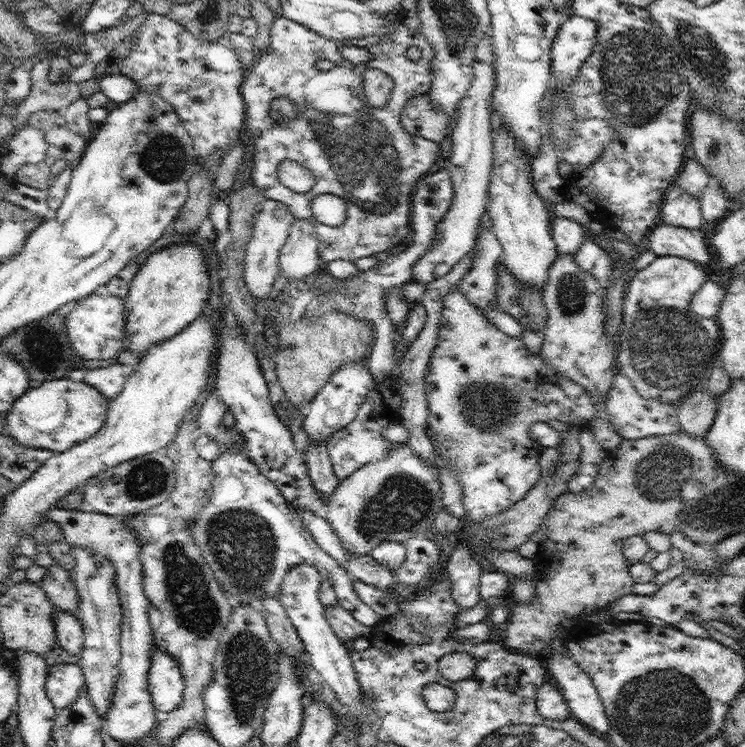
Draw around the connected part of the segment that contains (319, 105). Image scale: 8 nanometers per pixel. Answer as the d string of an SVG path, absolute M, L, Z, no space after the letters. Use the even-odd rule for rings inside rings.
M399 13L396 15L400 16L398 19L401 19L401 22L398 22L398 24L392 24L392 27L394 27L394 34L392 34L392 36L386 36L386 38L382 38L382 36L366 36L366 38L352 38L352 40L348 40L347 42L343 42L342 40L328 40L328 38L324 38L324 36L316 34L314 30L306 28L304 24L290 20L282 15L281 17L276 18L272 25L270 31L270 45L268 45L268 49L266 49L266 51L262 51L262 54L256 60L257 63L249 69L246 78L242 83L241 91L246 104L245 127L250 129L252 140L254 140L254 148L256 149L256 154L254 154L254 169L252 170L252 185L260 189L263 199L276 200L283 203L288 206L294 219L301 219L312 224L314 230L316 230L316 234L318 235L318 240L320 240L320 258L326 262L336 259L344 259L354 262L360 258L375 255L378 252L388 251L392 246L396 246L403 242L405 238L410 238L410 234L413 230L411 228L411 195L414 192L418 180L428 173L428 170L432 165L436 164L440 155L440 145L438 143L431 142L424 137L413 136L411 133L406 132L406 130L404 130L404 126L400 124L400 113L402 113L404 105L407 104L407 100L414 96L427 93L428 89L430 89L430 85L432 85L432 66L430 66L430 61L432 61L433 52L425 36L421 32L418 32L418 34L416 34L416 32L414 32L414 34L412 34L412 32L408 32L408 26L406 26L404 20L401 18L401 14ZM343 44L366 48L366 50L372 54L372 58L370 58L369 62L354 64L342 57L340 46ZM412 46L416 46L416 48L420 50L419 54L421 54L421 56L418 60L411 59L406 55L406 50L408 50L408 48L412 48ZM321 59L331 60L334 62L334 68L328 71L319 70L316 64L318 60ZM368 67L378 68L382 70L382 72L389 74L394 80L394 88L392 89L390 98L388 99L388 102L386 102L386 106L384 106L384 108L375 108L374 106L370 106L370 102L368 102L368 100L366 100L366 96L364 96L364 69ZM278 97L288 97L288 99L296 105L296 109L298 109L298 116L296 116L292 122L288 122L288 124L284 124L284 122L276 122L276 120L272 120L272 118L270 118L270 112L268 112L268 109L270 109L270 103L272 103L274 98ZM285 159L294 160L295 162L306 166L306 168L308 168L315 177L315 186L308 190L308 192L305 192L305 194L294 192L286 186L283 186L278 181L277 173L279 172L279 165L282 163L282 160ZM320 194L334 194L345 201L347 216L344 223L340 226L326 226L326 224L320 224L313 218L311 210L312 200Z

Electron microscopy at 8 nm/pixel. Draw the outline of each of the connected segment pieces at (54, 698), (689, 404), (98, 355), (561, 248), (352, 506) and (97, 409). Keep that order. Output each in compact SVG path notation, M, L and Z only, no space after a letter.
M77 661L49 667L45 690L56 712L74 704L81 689L85 688L85 677L80 668Z
M708 389L688 393L678 403L680 430L705 437L714 423L718 400Z
M92 293L79 301L66 315L66 334L68 342L80 360L92 360L92 363L108 363L126 349L128 332L124 328L124 301L117 296L103 296Z
M553 218L551 233L558 250L557 258L562 258L566 254L575 255L584 242L585 232L582 224L568 218Z
M399 443L386 457L360 467L347 479L340 481L324 507L323 515L350 554L368 555L384 540L404 543L412 536L424 534L433 526L434 518L440 512L440 508L444 507L438 467L422 459L407 443Z
M47 380L14 401L5 418L4 433L22 446L64 452L91 439L104 426L110 404L100 390L84 381Z

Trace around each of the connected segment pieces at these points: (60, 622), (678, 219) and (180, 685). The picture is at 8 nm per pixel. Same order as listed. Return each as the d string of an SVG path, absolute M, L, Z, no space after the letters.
M52 606L53 616L55 616L55 626L57 633L57 644L63 650L66 650L69 654L78 655L80 660L80 655L83 654L83 643L84 643L84 628L78 622L78 617L74 617L72 614L64 613L60 611L60 608Z
M677 184L666 192L659 217L659 222L680 225L684 228L705 227L699 198L691 196L688 191Z
M153 643L152 665L148 676L148 691L154 708L172 712L180 706L185 694L185 683L180 665Z

